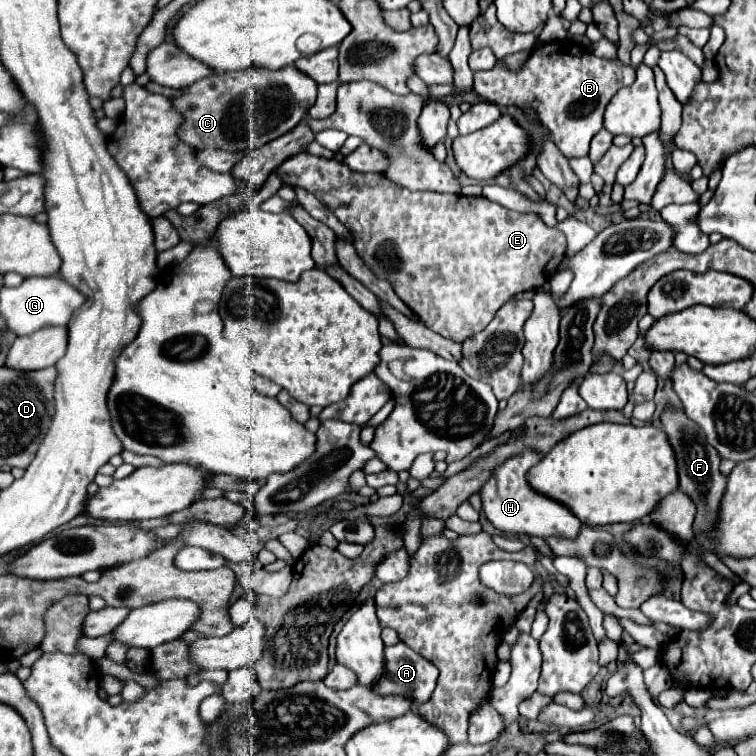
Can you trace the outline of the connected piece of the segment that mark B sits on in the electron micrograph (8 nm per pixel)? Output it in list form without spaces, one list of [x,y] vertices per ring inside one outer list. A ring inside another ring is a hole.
[[[556,41],[538,45],[518,71],[509,71],[502,61],[494,69],[476,71],[474,91],[498,106],[525,106],[540,111],[540,121],[550,127],[552,141],[572,159],[588,155],[590,139],[602,129],[606,105],[618,89],[632,85],[634,77],[634,69],[618,59],[602,59],[572,41]]]

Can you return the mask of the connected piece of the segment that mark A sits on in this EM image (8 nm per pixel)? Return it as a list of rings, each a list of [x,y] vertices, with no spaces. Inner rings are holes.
[[[398,643],[384,649],[384,677],[372,687],[378,695],[404,695],[412,699],[412,705],[422,705],[430,699],[438,669],[412,651],[408,645]]]

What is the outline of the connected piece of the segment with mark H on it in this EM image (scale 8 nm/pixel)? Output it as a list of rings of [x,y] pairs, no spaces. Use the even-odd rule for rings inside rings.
[[[528,451],[516,455],[516,459],[508,459],[504,467],[498,469],[498,475],[494,473],[490,481],[482,487],[482,505],[488,521],[502,533],[526,533],[536,537],[550,537],[550,535],[562,535],[562,537],[576,537],[580,531],[580,521],[568,513],[564,505],[558,501],[552,501],[536,491],[530,489],[526,481],[526,473],[532,465],[536,465],[542,459],[540,453]]]

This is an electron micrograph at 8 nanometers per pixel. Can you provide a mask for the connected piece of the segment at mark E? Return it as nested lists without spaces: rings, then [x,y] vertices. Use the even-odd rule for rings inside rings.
[[[298,153],[286,159],[280,175],[286,185],[298,185],[326,203],[338,215],[340,223],[354,233],[356,241],[370,241],[372,237],[372,255],[360,255],[368,269],[386,277],[396,295],[414,311],[414,315],[420,317],[424,325],[458,343],[480,333],[512,295],[534,291],[548,283],[552,273],[556,275],[564,257],[564,233],[546,227],[538,215],[510,211],[486,197],[416,193],[388,181],[384,175],[356,173],[336,159],[324,159],[310,153]]]

